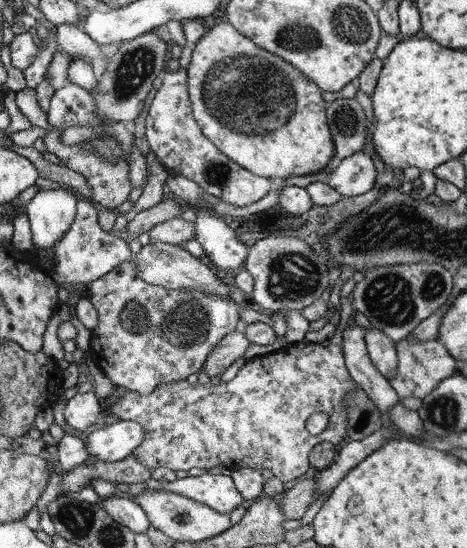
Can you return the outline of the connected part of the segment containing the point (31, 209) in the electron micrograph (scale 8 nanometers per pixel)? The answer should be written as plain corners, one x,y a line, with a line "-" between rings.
66,189
40,190
25,207
32,243
39,250
54,251
78,217
78,203

